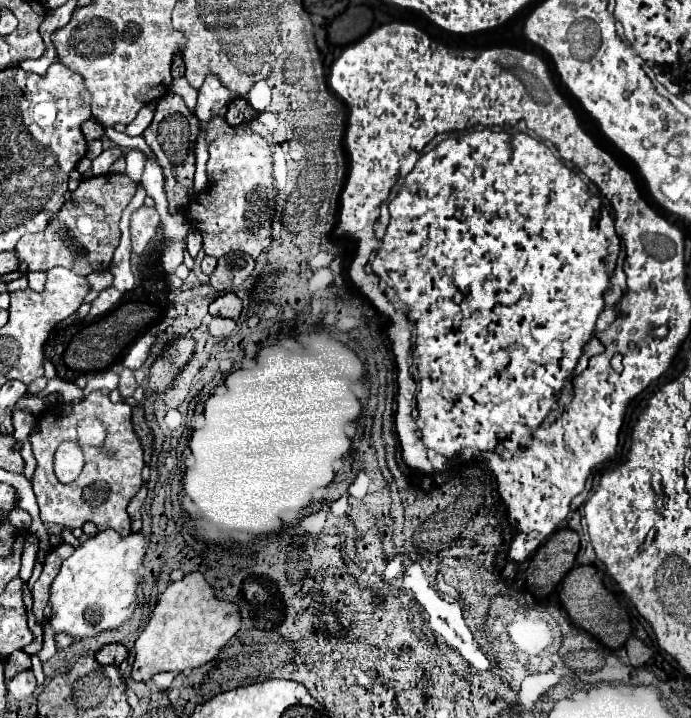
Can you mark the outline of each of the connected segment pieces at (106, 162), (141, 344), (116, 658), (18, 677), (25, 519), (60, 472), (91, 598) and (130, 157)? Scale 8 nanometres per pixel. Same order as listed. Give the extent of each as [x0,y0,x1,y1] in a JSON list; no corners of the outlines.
[[91,146,121,176],[123,334,155,370],[95,644,127,666],[7,670,35,700],[7,506,31,530],[55,442,83,482],[49,530,147,640],[125,150,145,182]]

